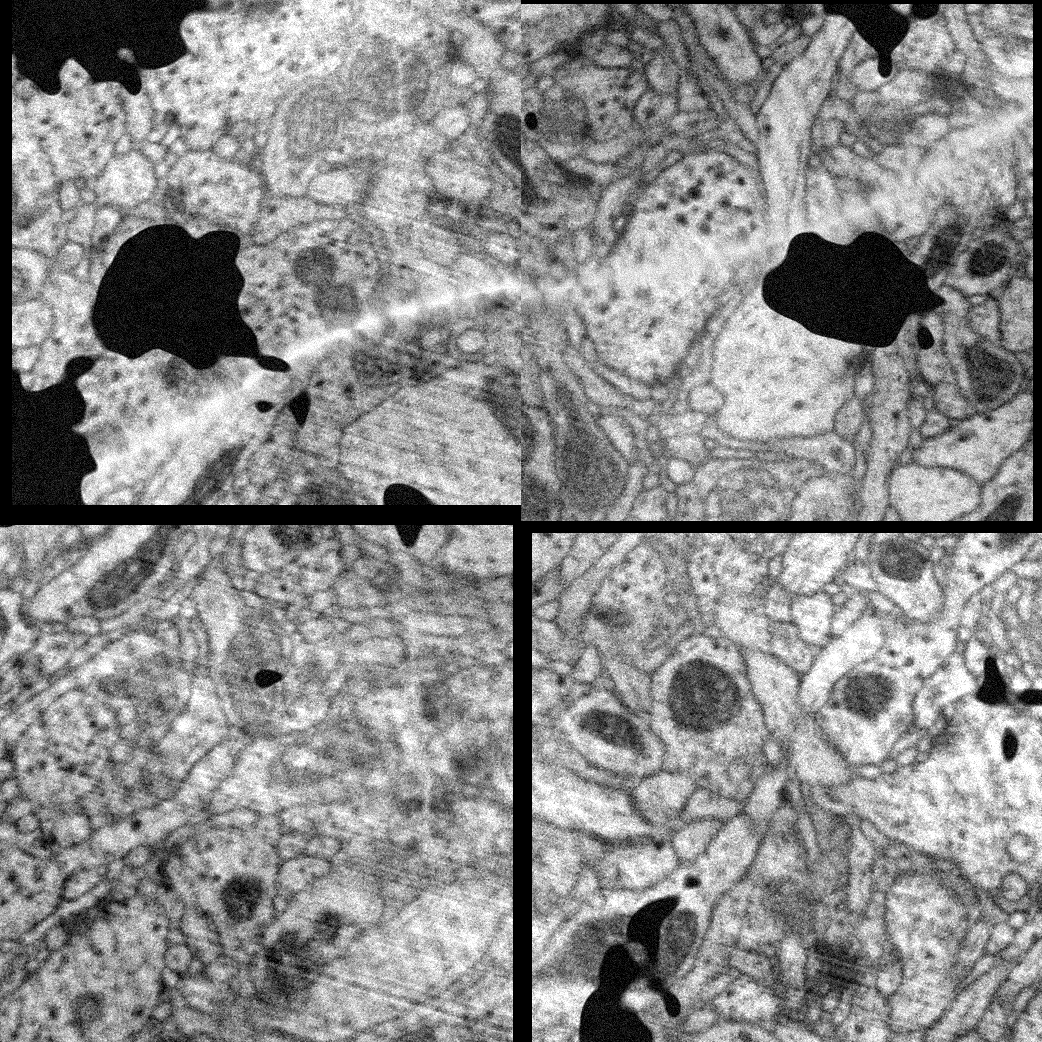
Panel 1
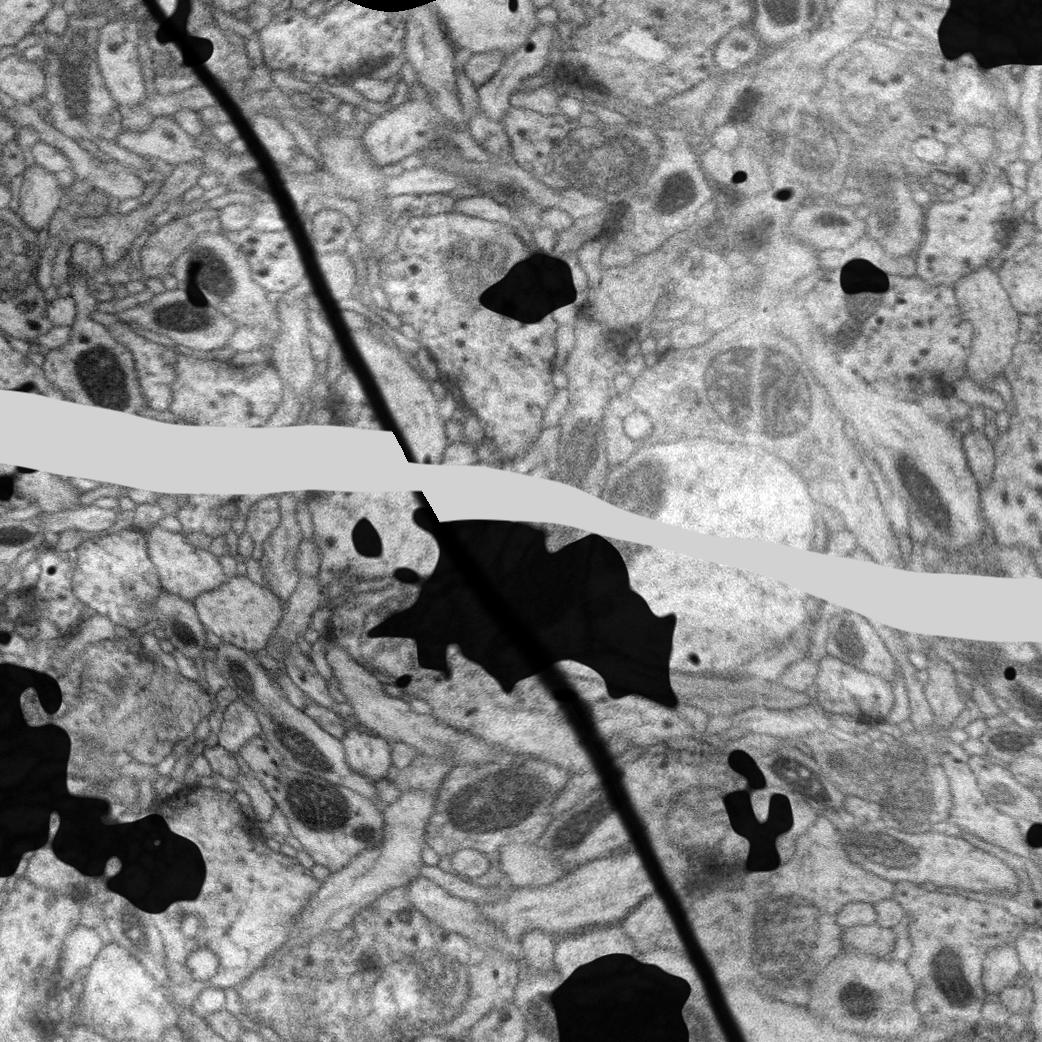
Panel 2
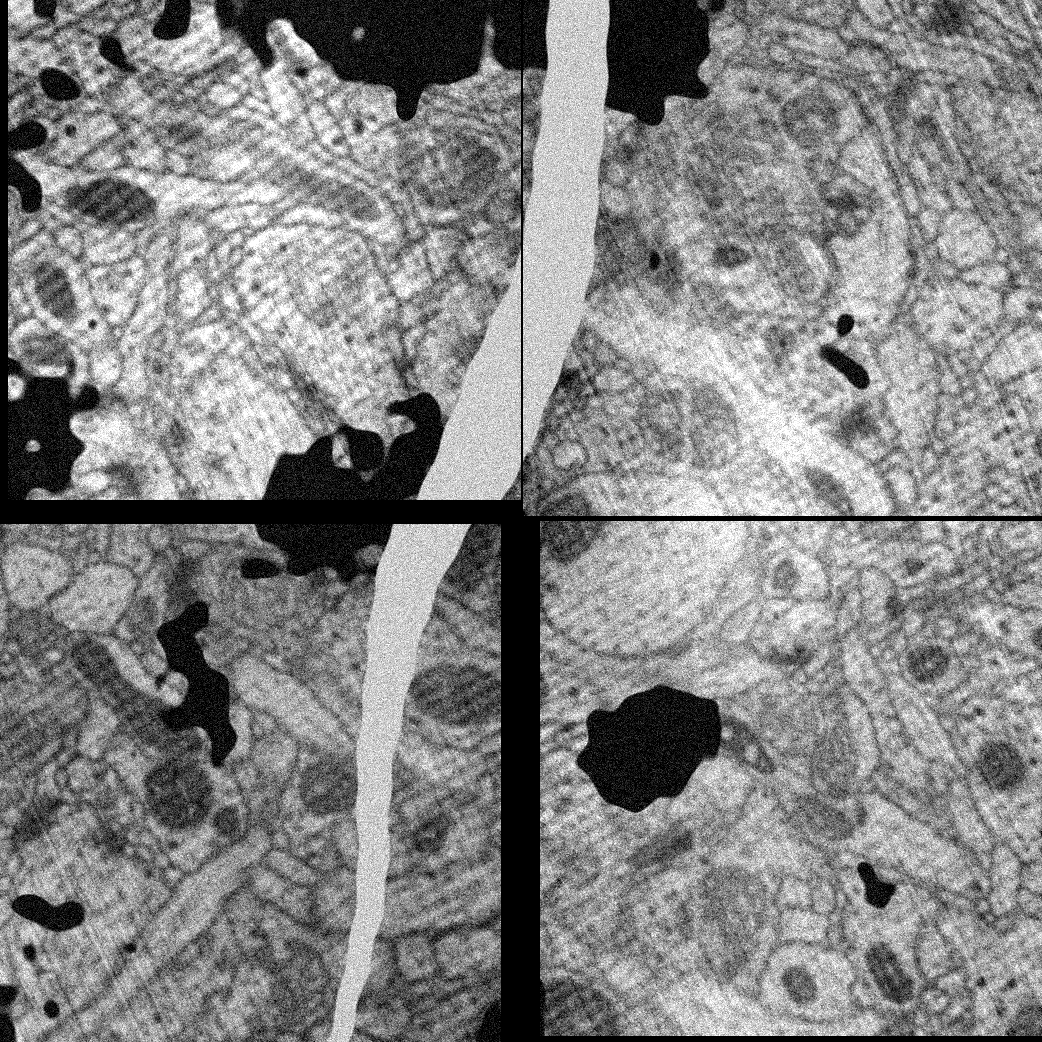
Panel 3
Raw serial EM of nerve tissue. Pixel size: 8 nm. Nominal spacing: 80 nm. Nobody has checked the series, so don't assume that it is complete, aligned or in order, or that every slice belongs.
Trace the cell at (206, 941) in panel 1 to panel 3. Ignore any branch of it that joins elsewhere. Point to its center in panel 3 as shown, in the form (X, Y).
(937, 954)

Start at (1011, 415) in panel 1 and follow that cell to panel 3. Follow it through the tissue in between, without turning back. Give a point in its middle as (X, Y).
(33, 574)

